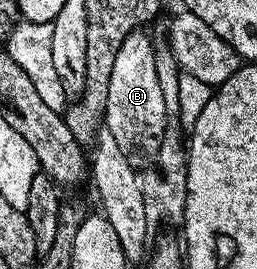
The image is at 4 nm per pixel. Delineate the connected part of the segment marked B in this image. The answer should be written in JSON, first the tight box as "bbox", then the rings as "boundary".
{"bbox":[103,32,165,167],"boundary":[[[146,32],[130,33],[125,43],[121,43],[121,51],[117,51],[113,75],[109,75],[109,99],[103,120],[109,133],[117,139],[121,151],[135,167],[146,167],[155,160],[165,132],[165,100],[157,79],[152,38]]]}

